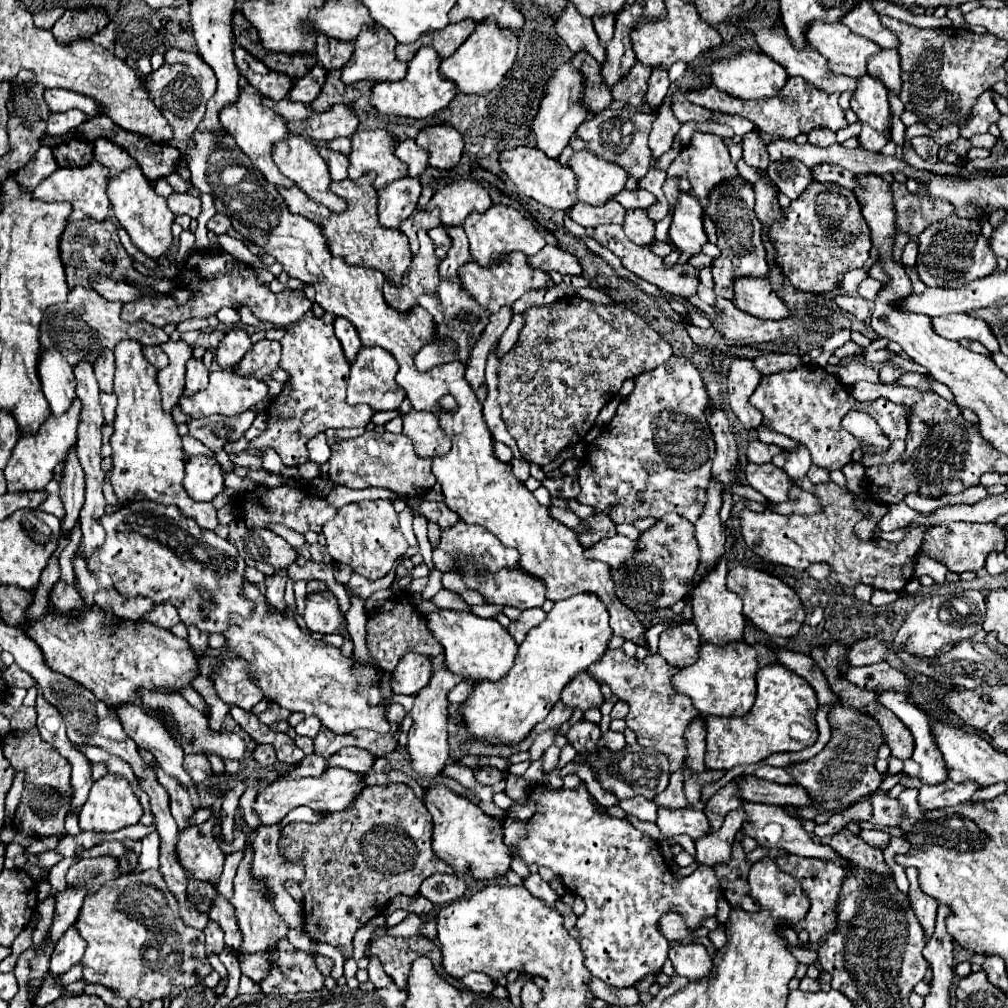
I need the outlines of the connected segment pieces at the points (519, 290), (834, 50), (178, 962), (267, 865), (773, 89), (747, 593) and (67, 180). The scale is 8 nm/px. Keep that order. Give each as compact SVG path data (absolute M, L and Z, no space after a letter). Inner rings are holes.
M510 253L508 257L492 263L490 267L482 267L474 261L466 263L466 267L462 267L462 271L458 271L458 277L462 281L462 285L468 289L468 293L482 305L486 307L490 313L498 311L502 305L510 305L514 303L516 299L520 299L526 291L532 291L532 289L542 289L542 287L548 287L552 285L550 281L550 275L540 271L540 269L532 269L528 263L526 263L526 255L524 253Z
M814 21L806 29L806 39L812 49L816 49L830 63L830 71L858 77L866 73L866 59L876 55L880 47L860 35L854 35L842 23L822 23Z
M160 871L126 873L114 879L114 883L104 883L94 895L86 895L74 927L88 945L82 957L84 983L100 983L124 999L136 997L150 1003L168 995L172 987L198 985L212 971L204 955L204 933L182 923L178 901L170 895Z
M260 825L256 829L256 839L252 843L254 849L254 863L252 873L256 879L266 879L270 891L280 893L282 883L286 879L294 879L296 883L302 883L304 879L304 867L302 861L290 861L284 857L280 849L280 835L282 825Z
M744 49L740 55L732 57L732 59L714 59L710 65L710 77L714 87L718 87L720 91L726 91L728 95L734 95L738 99L768 99L774 97L784 83L788 81L788 75L784 71L784 67L770 59L764 53L758 51L748 51Z
M738 565L728 573L726 587L728 591L736 593L742 599L744 617L750 619L758 629L762 629L770 637L794 637L800 631L806 617L804 607L796 591L788 587L784 581L780 581L778 577L766 575L764 571L758 569Z
M88 163L86 167L70 167L70 169L56 169L50 177L46 177L36 189L34 197L42 201L68 201L72 203L74 211L70 215L70 221L80 221L84 217L90 217L94 221L104 221L110 216L110 201L106 195L108 187L108 171L100 163Z

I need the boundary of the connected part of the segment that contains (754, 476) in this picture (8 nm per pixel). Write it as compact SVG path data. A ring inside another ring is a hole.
M748 463L746 465L746 481L756 491L760 491L768 501L774 501L774 503L786 501L788 489L792 487L790 477L782 469L774 467L772 463L764 463L764 465Z

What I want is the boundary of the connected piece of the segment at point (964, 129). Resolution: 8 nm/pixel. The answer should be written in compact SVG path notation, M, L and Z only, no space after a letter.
M986 91L986 93L978 95L978 99L970 111L970 119L966 119L966 123L960 127L960 137L970 139L972 135L988 133L988 127L992 123L996 123L998 119L1000 119L1000 111L996 109L996 105L992 101L992 91Z

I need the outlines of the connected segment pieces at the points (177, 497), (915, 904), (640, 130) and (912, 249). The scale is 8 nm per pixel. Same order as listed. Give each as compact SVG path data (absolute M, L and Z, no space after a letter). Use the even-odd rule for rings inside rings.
M138 341L118 343L114 347L114 357L114 393L118 395L114 435L110 437L110 445L114 449L114 469L110 473L110 483L114 487L114 493L118 495L120 503L130 501L136 493L144 493L150 501L176 505L184 515L196 519L200 527L214 529L218 525L214 505L194 501L182 487L186 465L182 461L182 443L172 415L162 411L160 387L156 383L158 369L146 361L142 345Z
M906 867L906 875L908 875L908 881L910 881L910 891L908 891L908 899L912 903L912 909L924 929L924 935L926 939L930 939L930 935L934 933L934 923L936 923L936 909L938 909L938 901L930 895L926 895L922 889L920 889L920 883L918 883L918 871L916 867Z
M604 109L592 119L586 119L578 131L570 139L570 147L574 151L590 149L598 157L618 163L624 171L632 173L634 179L642 179L650 165L650 149L648 149L648 135L652 129L652 121L656 119L656 111L632 111L632 109Z
M908 241L904 251L902 251L902 263L906 267L914 267L916 265L916 255L918 255L918 243L916 241Z

